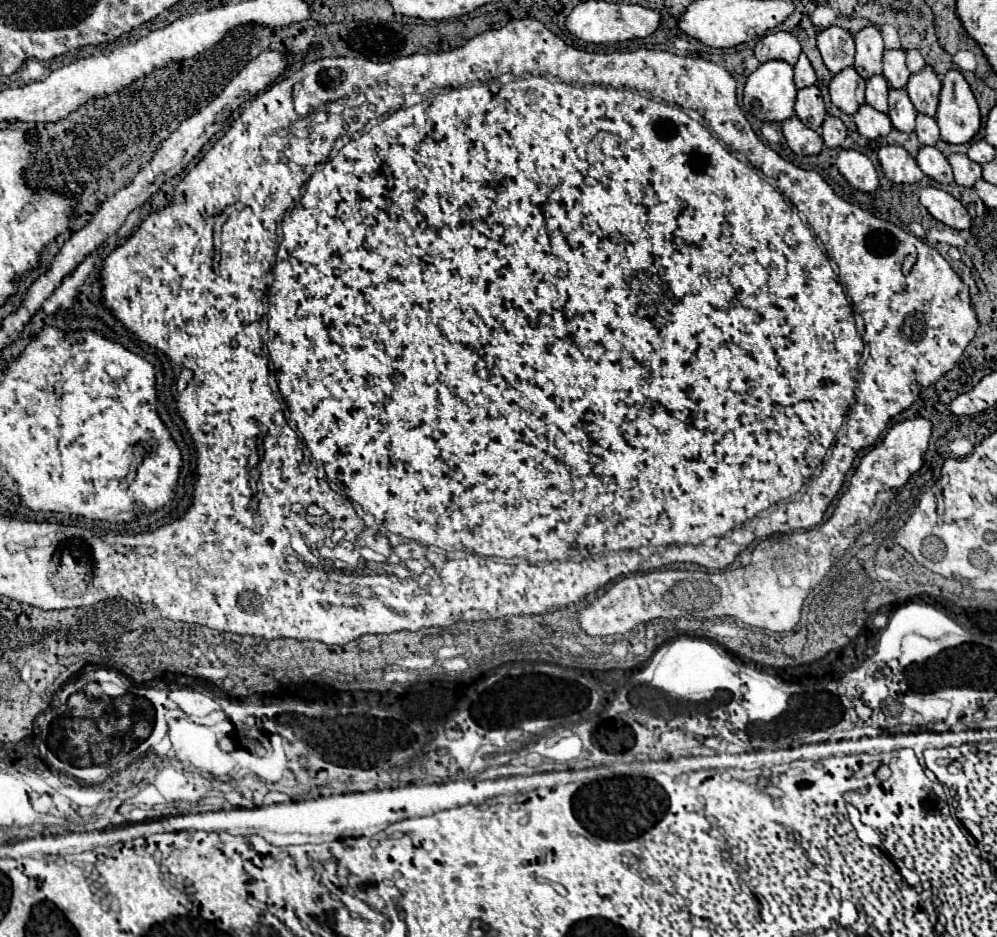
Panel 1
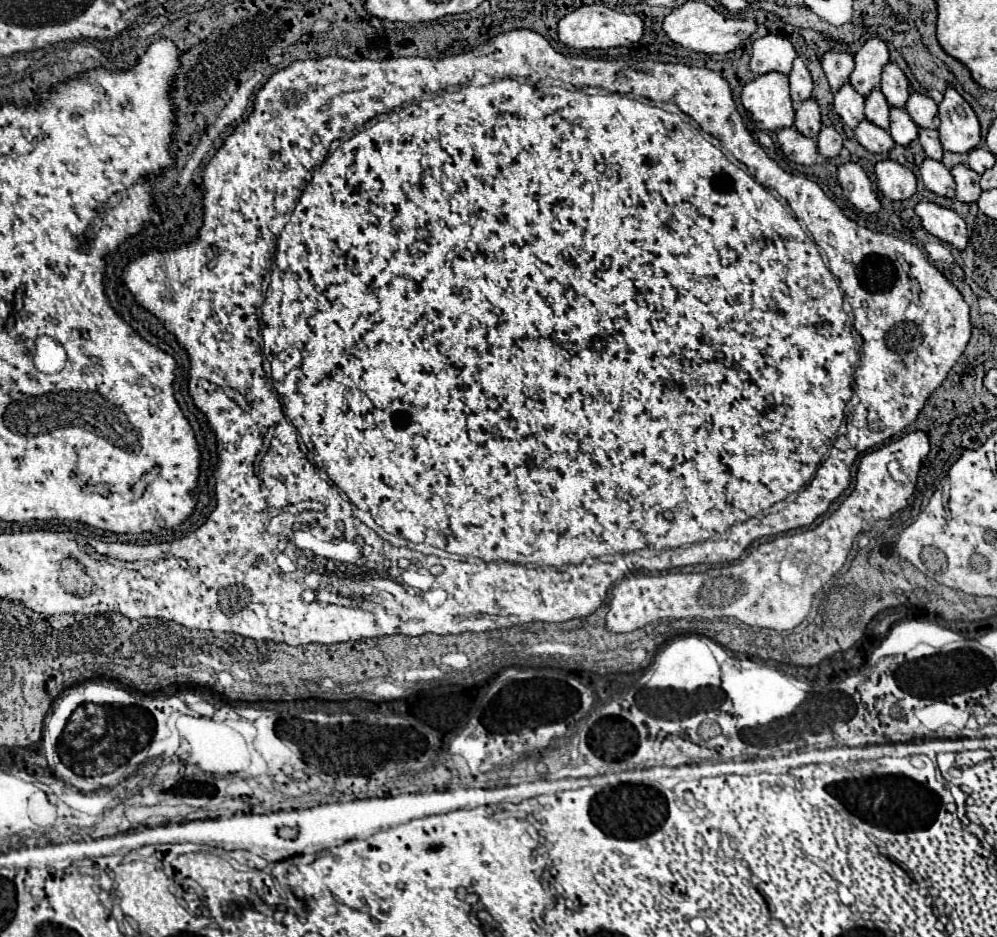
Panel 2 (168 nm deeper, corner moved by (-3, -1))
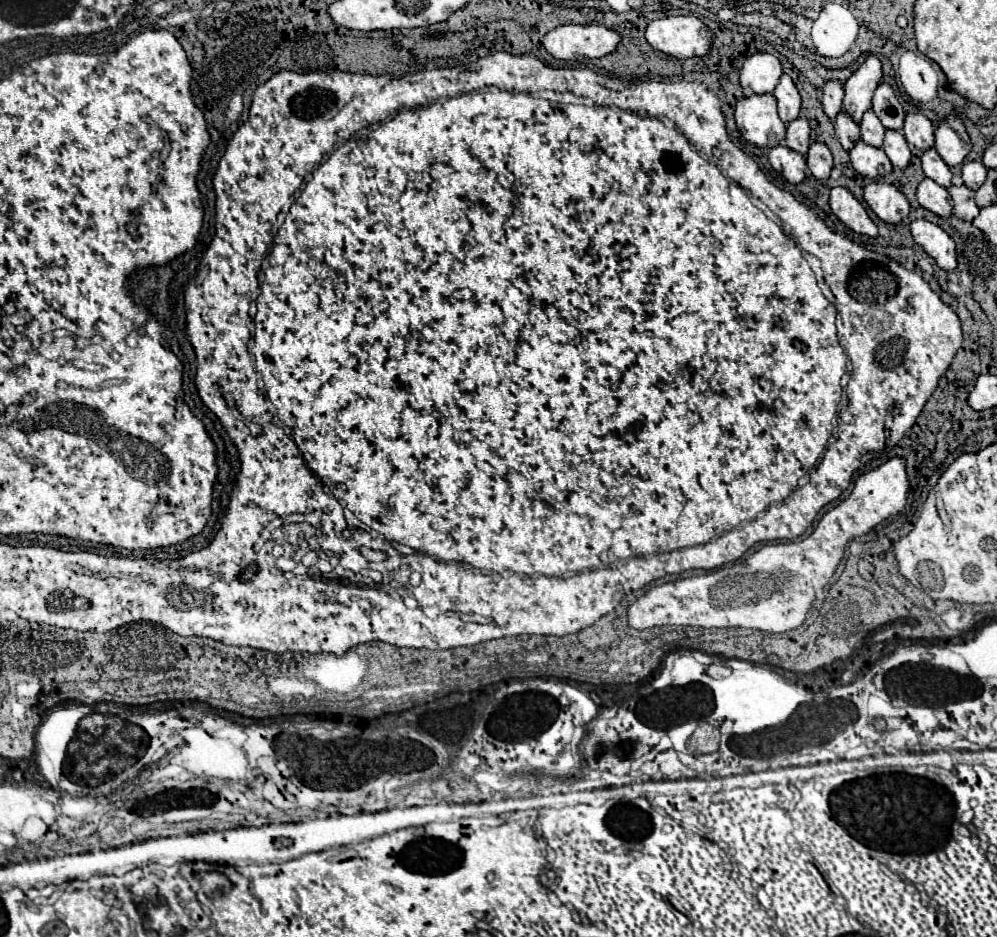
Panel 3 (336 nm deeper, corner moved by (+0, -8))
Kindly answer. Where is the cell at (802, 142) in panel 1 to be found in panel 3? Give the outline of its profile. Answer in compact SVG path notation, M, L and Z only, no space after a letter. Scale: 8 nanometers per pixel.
M789 146L771 148L769 150L769 162L777 172L781 172L793 184L799 184L805 178L805 170L807 170L805 156L791 150Z

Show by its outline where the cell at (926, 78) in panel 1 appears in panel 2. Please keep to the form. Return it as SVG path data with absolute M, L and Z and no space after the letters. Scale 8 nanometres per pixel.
M912 93L906 103L906 111L908 111L910 119L922 129L938 129L938 125L940 125L938 105L928 95Z

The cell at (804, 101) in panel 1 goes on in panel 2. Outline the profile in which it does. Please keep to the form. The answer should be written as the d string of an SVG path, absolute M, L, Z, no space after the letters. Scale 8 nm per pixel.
M806 99L800 105L796 105L794 127L804 137L810 137L810 139L818 137L818 133L820 133L820 107L816 105L816 101Z

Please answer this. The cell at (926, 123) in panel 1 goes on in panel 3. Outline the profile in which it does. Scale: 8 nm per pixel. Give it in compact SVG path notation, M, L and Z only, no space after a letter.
M935 148L925 150L923 156L921 156L921 162L923 162L923 172L925 172L927 178L935 180L937 184L941 184L941 186L945 186L945 188L951 186L951 178L953 178L953 174L951 174L949 166L941 160L941 156L937 154Z

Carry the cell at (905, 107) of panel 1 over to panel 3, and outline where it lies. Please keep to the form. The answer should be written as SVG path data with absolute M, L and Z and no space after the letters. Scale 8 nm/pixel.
M887 130L885 132L883 150L887 152L887 156L895 168L907 168L907 164L911 160L911 150L909 150L905 136L899 130Z

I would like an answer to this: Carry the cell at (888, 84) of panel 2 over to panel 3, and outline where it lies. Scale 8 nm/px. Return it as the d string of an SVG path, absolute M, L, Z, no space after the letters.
M885 82L879 84L879 88L873 94L873 110L879 116L881 124L885 128L893 128L893 130L901 130L903 128L903 118L905 118L905 110L901 106L901 102L897 100L893 88Z

